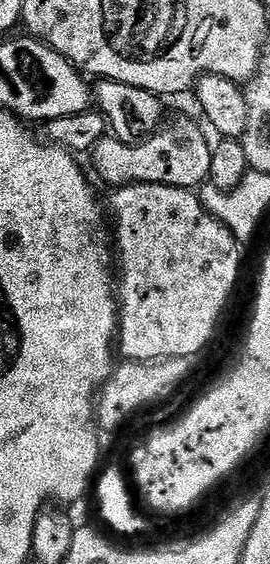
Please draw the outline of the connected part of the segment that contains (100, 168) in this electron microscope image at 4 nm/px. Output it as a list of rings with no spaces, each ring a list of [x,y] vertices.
[[[171,118],[136,146],[122,146],[112,136],[102,138],[91,151],[94,172],[109,188],[128,186],[135,182],[178,186],[184,190],[200,187],[209,177],[213,146],[191,119]]]

